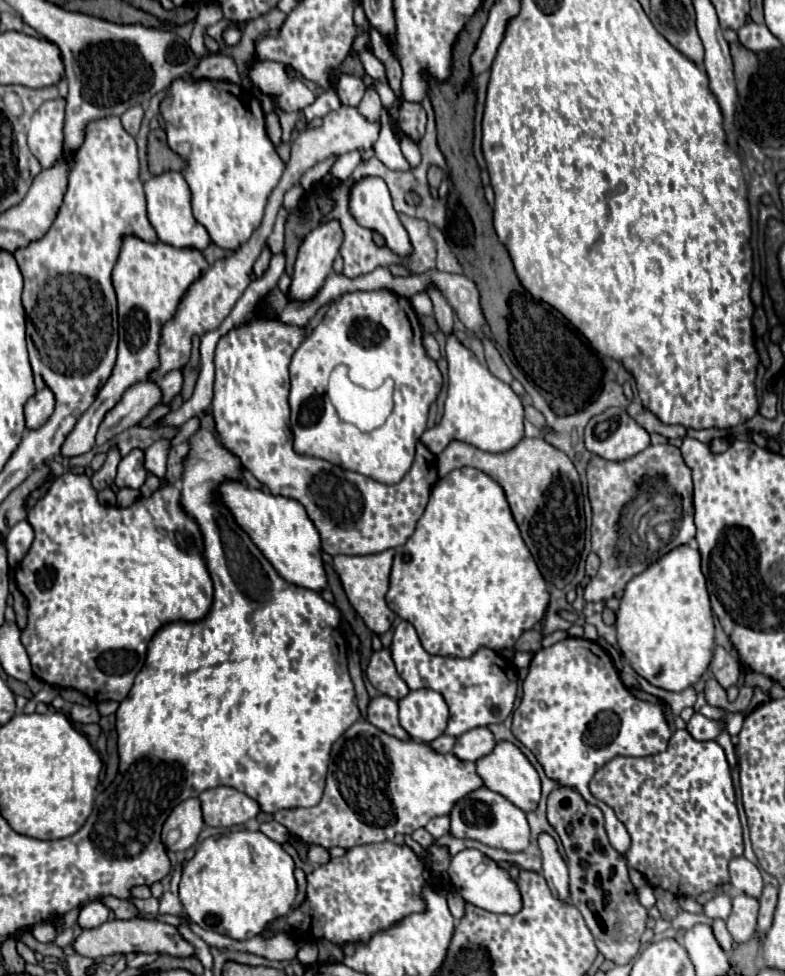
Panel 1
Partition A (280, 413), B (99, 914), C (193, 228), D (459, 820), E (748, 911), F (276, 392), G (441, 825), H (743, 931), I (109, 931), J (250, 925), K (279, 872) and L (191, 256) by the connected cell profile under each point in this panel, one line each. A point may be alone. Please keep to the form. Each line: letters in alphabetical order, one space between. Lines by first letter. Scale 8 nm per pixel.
A F
B
C
D
E H
G
I
J K
L

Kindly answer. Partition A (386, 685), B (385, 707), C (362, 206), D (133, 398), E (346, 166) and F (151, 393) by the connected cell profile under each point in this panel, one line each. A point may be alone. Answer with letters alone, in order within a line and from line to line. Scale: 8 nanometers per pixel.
A
B
C
D F
E

